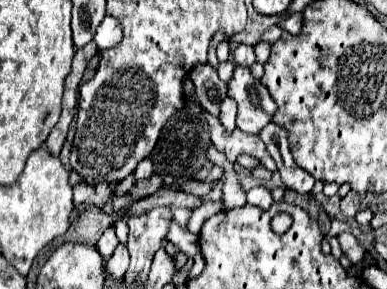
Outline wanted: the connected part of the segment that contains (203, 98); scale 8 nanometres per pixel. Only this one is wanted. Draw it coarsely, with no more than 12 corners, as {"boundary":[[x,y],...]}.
{"boundary":[[210,63],[196,65],[190,75],[200,105],[214,117],[226,97]]}

